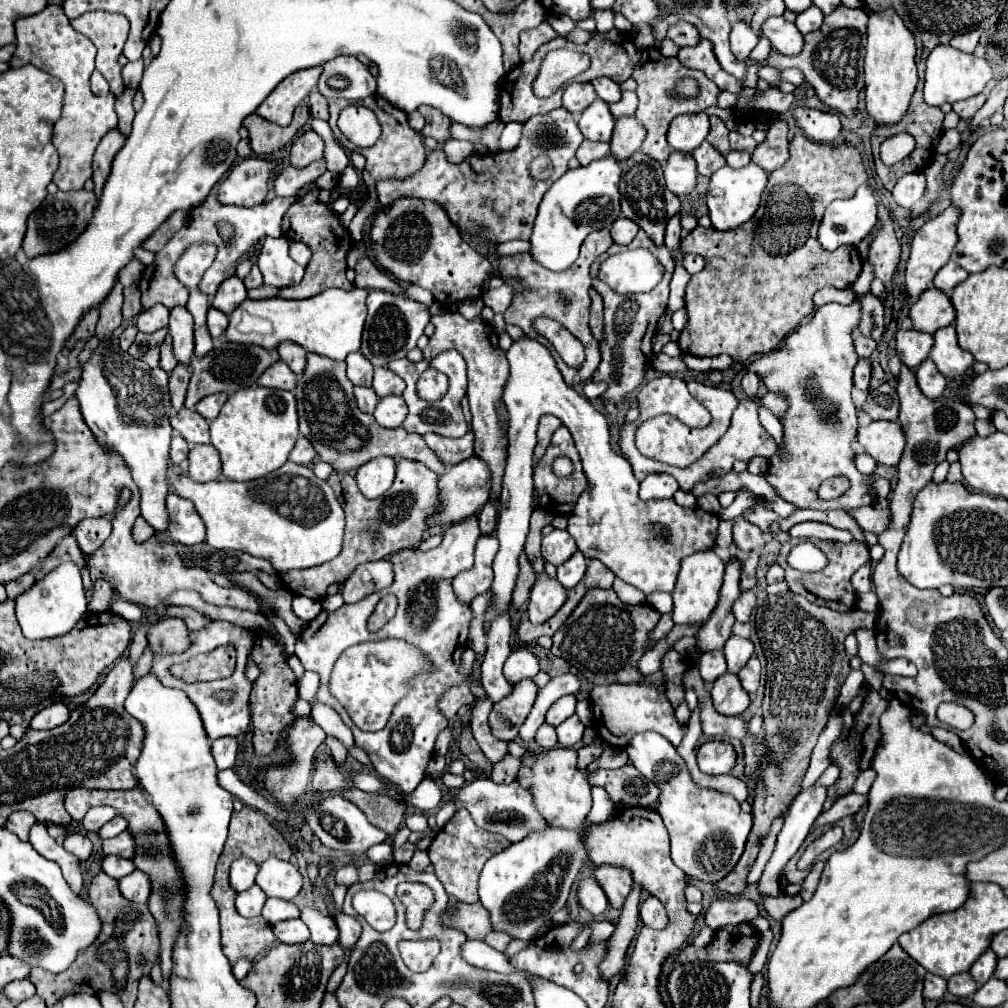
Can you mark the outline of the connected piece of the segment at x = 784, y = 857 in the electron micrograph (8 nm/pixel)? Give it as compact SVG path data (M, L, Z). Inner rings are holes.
M813 784L811 788L801 790L801 792L797 794L797 798L793 800L793 804L791 804L791 808L789 808L789 812L787 812L787 816L785 816L785 824L783 824L779 836L777 836L775 852L773 852L773 856L771 856L771 860L769 860L763 876L761 876L761 880L759 880L761 896L779 896L779 894L781 894L781 888L779 888L779 882L777 882L777 880L779 880L779 874L781 874L783 866L789 862L789 858L799 850L799 846L803 844L803 840L807 838L807 834L809 834L815 818L817 818L817 816L821 814L821 810L823 810L825 798L827 798L827 786Z

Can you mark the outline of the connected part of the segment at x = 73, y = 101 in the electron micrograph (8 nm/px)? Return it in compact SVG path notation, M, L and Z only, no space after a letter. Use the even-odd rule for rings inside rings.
M47 6L43 12L19 18L15 22L17 30L17 50L11 58L11 66L33 64L39 70L47 70L49 74L57 76L65 84L65 98L63 110L59 120L53 126L53 146L59 152L59 168L53 176L53 182L59 190L81 190L85 180L91 178L91 162L95 148L99 146L101 138L115 130L117 114L115 114L115 98L99 98L89 88L89 76L95 70L95 46L83 34L77 34L69 18L65 16L61 6Z

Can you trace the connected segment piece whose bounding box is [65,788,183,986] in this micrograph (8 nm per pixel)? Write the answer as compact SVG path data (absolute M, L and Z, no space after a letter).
M73 788L65 794L65 810L69 812L69 816L75 822L83 820L87 808L99 806L99 804L113 806L119 814L123 814L129 820L129 830L137 836L137 858L133 862L135 862L137 870L149 874L151 882L153 882L153 890L151 890L151 896L149 896L149 910L151 910L151 914L157 920L159 930L161 930L161 968L163 968L163 986L167 986L169 972L171 972L171 950L173 950L173 942L175 942L179 926L181 926L183 892L179 890L181 878L177 874L177 868L173 868L173 856L169 854L169 844L167 844L167 838L165 838L165 828L163 828L161 816L147 802L141 788L123 790L123 792L119 792L119 790Z

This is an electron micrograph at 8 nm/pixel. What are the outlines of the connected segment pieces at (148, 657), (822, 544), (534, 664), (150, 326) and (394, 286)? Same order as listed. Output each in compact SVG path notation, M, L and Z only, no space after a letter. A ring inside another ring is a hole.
M147 646L133 669L135 681L150 672L152 668L152 662L153 653L149 646Z
M795 538L787 540L783 546L781 546L781 552L777 556L777 564L783 566L785 570L785 582L789 586L789 590L795 594L795 588L797 584L803 586L809 594L813 594L815 598L821 598L825 602L845 602L845 612L847 610L855 610L855 602L857 602L857 596L855 596L855 590L851 586L851 576L867 562L871 562L871 556L869 556L869 548L863 544L863 542L857 542L857 540L851 540L849 544L843 544L843 542L833 542L833 540L815 540L815 544L819 548L825 550L827 558L829 558L829 566L821 572L821 574L797 574L797 570L789 568L785 558L789 554L789 550L793 548L793 544L797 544Z
M525 648L513 650L513 652L509 654L505 666L503 666L503 674L505 674L507 682L511 682L511 684L515 684L515 682L519 682L519 680L523 680L523 678L531 678L531 676L535 676L537 672L539 672L539 662L537 662L537 658L535 658L529 650L525 650Z
M155 304L153 308L143 310L135 320L141 332L155 332L159 328L165 328L167 322L169 322L169 310L163 304Z
M363 258L357 266L355 266L355 286L357 288L377 288L377 290L385 290L385 292L391 292L391 294L397 294L397 296L405 296L407 298L407 292L401 284L397 284L393 278L385 276L385 272L381 268L377 268L369 258Z

